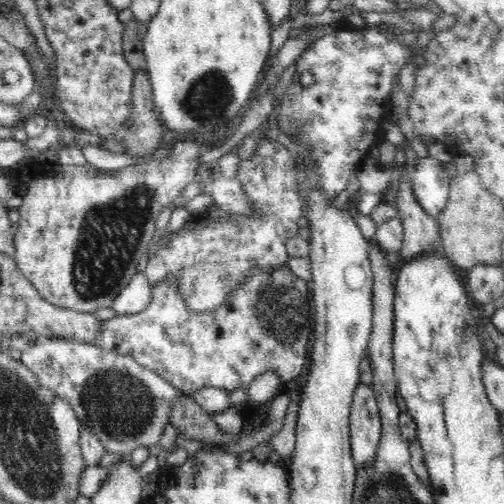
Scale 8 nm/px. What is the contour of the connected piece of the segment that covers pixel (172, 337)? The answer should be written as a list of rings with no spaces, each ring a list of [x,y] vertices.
[[[284,266],[280,270],[250,270],[250,278],[236,286],[225,305],[216,310],[194,312],[186,306],[178,292],[175,278],[152,284],[152,301],[142,312],[116,315],[102,322],[102,334],[94,345],[121,355],[130,355],[148,370],[159,374],[180,391],[191,393],[202,387],[224,388],[227,391],[247,386],[262,372],[272,371],[287,382],[300,376],[306,364],[312,329],[311,291],[308,282]]]

